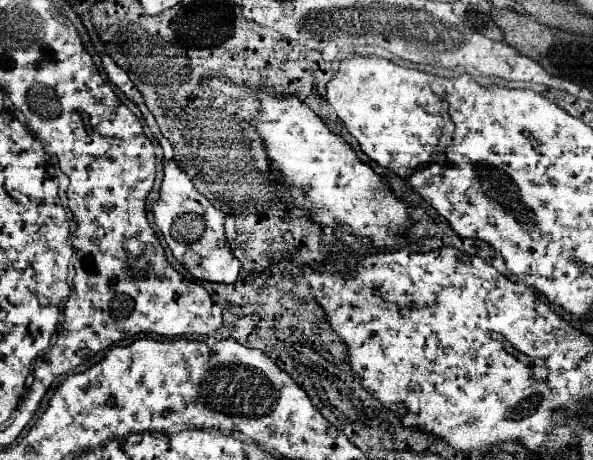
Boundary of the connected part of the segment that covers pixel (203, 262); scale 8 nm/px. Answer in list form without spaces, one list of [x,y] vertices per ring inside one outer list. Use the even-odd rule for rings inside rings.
[[[165,158],[163,175],[159,200],[153,204],[153,216],[173,256],[197,280],[233,284],[237,280],[241,262],[233,256],[229,242],[225,238],[225,232],[223,232],[225,214],[217,210],[205,196],[199,198],[199,192],[195,190],[191,178],[179,168],[173,158]]]

